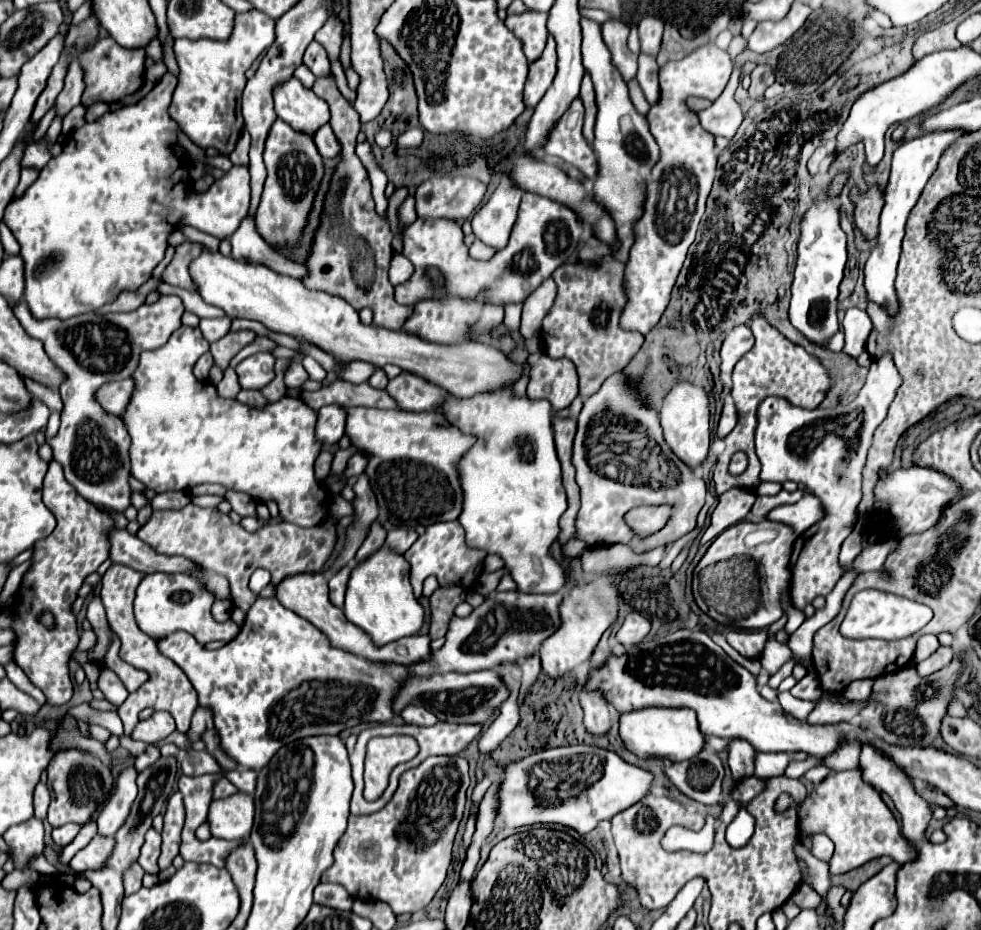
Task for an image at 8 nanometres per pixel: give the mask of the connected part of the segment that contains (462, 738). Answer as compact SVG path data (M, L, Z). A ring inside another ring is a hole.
M443 721L437 723L437 725L431 725L431 727L417 727L417 725L375 725L375 727L363 729L363 731L359 733L355 751L349 755L351 767L353 767L353 779L355 779L355 791L353 791L353 799L351 799L351 815L367 815L367 813L379 811L381 807L387 805L387 801L391 801L391 797L393 797L393 793L395 793L395 789L397 789L397 783L399 783L401 773L405 773L405 771L411 769L411 767L417 767L419 763L423 763L423 761L425 761L427 757L431 757L431 755L457 755L457 753L461 753L461 751L469 745L469 741L479 735L479 731L481 731L481 725L461 725L461 723L443 723ZM395 733L397 733L397 735L413 735L413 737L417 739L417 743L419 743L419 753L417 753L415 759L411 759L411 761L403 763L403 765L397 765L397 769L393 769L391 783L389 783L389 787L385 789L385 793L381 795L381 799L369 803L369 801L363 799L365 745L367 745L367 741L369 741L371 737L375 737L375 735L395 735Z

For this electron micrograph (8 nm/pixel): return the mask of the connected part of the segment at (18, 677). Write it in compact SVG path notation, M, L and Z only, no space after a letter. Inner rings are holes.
M9 663L9 665L5 665L5 669L7 669L7 679L9 679L17 689L21 689L21 691L27 693L27 695L31 695L37 703L45 705L45 695L43 695L43 691L37 689L37 687L27 679L27 675L21 671L21 667L19 667L17 663Z

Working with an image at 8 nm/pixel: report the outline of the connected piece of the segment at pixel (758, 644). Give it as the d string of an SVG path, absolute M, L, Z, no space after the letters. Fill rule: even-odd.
M731 629L727 631L727 641L729 645L739 651L743 657L747 659L759 659L765 643L769 639L769 631L761 629L761 631L743 631L743 629Z

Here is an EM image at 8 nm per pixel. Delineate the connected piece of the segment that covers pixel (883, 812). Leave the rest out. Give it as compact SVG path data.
M839 771L829 775L819 787L807 795L799 809L805 833L825 833L835 843L835 853L829 859L831 875L841 875L865 865L877 857L891 857L899 865L913 861L917 849L901 835L899 823L883 803L879 791L861 779L861 771Z

